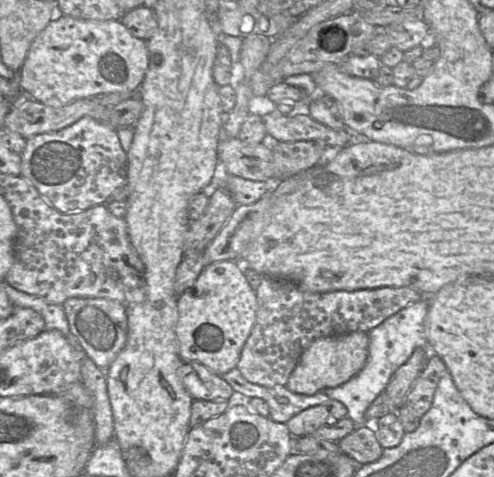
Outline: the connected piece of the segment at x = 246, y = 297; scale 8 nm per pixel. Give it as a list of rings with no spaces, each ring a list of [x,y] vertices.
[[[229,260],[207,264],[193,286],[177,298],[179,318],[176,336],[181,358],[184,361],[196,361],[220,376],[237,367],[242,348],[256,321],[256,290],[247,281],[240,262]]]

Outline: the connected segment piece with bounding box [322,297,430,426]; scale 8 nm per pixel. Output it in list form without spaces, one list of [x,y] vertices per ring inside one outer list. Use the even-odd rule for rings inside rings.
[[[424,297],[408,305],[370,330],[368,332],[368,357],[363,369],[346,383],[322,391],[331,400],[339,401],[345,405],[347,408],[346,418],[351,419],[356,426],[370,422],[365,418],[367,408],[385,391],[394,373],[409,360],[414,350],[418,347],[427,348],[425,321],[429,307],[429,298]]]

